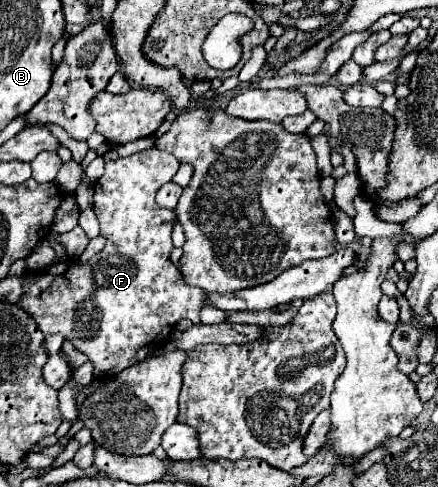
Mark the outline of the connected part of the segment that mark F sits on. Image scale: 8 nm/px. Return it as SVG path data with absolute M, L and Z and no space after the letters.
M149 148L107 162L105 174L93 184L93 212L99 218L101 234L107 238L107 246L89 262L81 264L77 260L61 260L51 264L43 272L27 272L23 276L25 288L17 304L29 312L43 336L61 334L81 354L85 354L95 368L95 378L109 378L123 368L133 366L133 362L141 362L155 350L155 344L163 336L167 344L177 320L189 318L193 324L201 324L199 310L207 300L207 292L199 286L185 284L181 272L169 260L173 248L171 230L175 222L175 212L159 208L155 204L157 190L175 176L179 166L181 162L177 162L173 154L159 148Z

